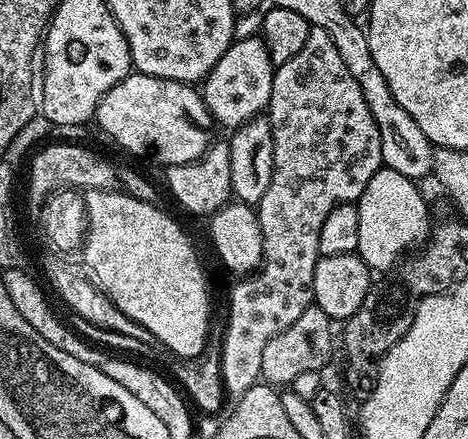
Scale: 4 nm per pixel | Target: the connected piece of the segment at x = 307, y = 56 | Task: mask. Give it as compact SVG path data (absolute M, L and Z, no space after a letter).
M311 27L308 39L304 41L304 46L300 46L300 54L292 54L288 62L277 65L274 69L274 81L272 82L272 94L268 107L268 119L272 126L272 142L274 143L274 153L272 162L274 163L274 173L272 182L268 182L268 190L264 190L264 198L256 206L260 230L264 238L264 250L262 251L262 262L260 270L243 275L242 280L230 292L230 309L226 312L226 324L224 323L224 335L222 338L222 381L226 387L227 397L237 398L243 396L248 389L259 383L262 375L262 363L264 362L264 348L276 334L288 330L304 310L311 307L314 291L312 290L312 274L316 270L318 261L318 251L320 250L320 226L324 226L324 218L332 214L332 210L337 204L348 204L356 202L360 194L364 194L364 186L368 186L368 178L376 174L379 168L383 167L382 151L380 150L380 130L376 126L376 118L368 110L368 102L364 102L364 94L360 94L360 86L356 86L356 78L348 74L348 66L344 66L344 58L340 58L340 50L336 50L336 42L328 34L328 30Z

